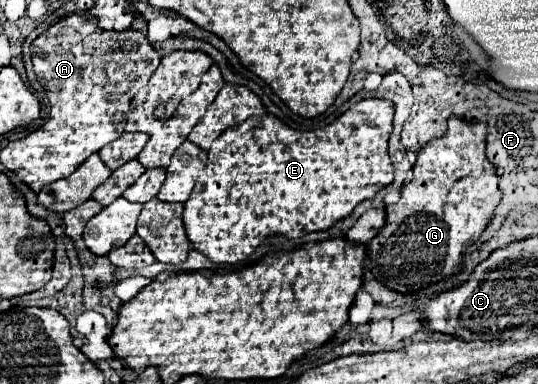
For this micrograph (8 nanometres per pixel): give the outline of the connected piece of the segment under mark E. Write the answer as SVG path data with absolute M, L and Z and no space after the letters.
M367 98L319 130L293 130L283 126L277 116L263 114L221 132L209 148L207 164L183 210L185 232L193 248L215 264L241 262L271 234L299 238L305 232L327 230L337 220L349 216L359 202L373 198L381 188L393 182L393 164L387 154L393 114L395 106L391 100Z

